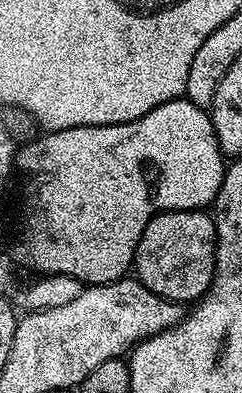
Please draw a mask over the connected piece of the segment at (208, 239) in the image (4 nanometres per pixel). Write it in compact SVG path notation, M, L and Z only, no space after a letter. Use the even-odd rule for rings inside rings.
M203 210L157 212L135 248L133 272L139 283L166 300L195 302L206 296L215 276L214 219Z

